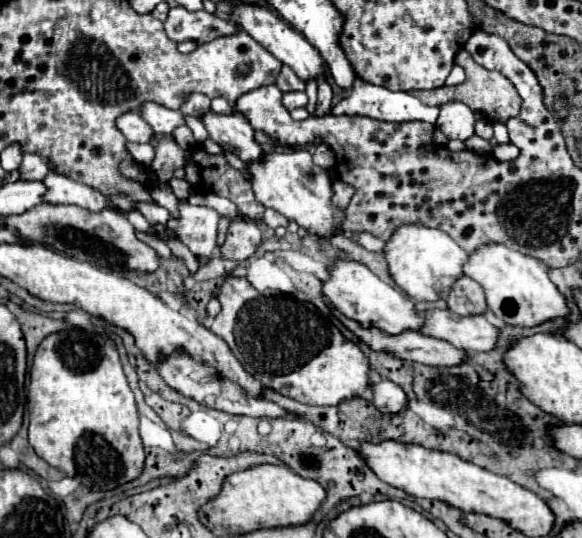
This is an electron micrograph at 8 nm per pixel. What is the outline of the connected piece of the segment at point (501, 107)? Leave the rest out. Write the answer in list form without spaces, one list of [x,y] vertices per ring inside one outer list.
[[[461,49],[459,55],[457,55],[457,65],[461,65],[465,69],[465,75],[467,79],[463,81],[463,85],[455,85],[455,87],[439,87],[439,89],[431,89],[431,91],[411,91],[423,105],[445,105],[449,101],[461,101],[465,103],[469,109],[473,111],[481,111],[483,113],[483,119],[491,121],[491,123],[507,123],[511,117],[517,117],[519,115],[519,109],[521,109],[521,99],[517,95],[517,89],[513,87],[511,81],[507,81],[503,75],[499,73],[489,73],[485,67],[477,65],[473,61],[473,57]]]

